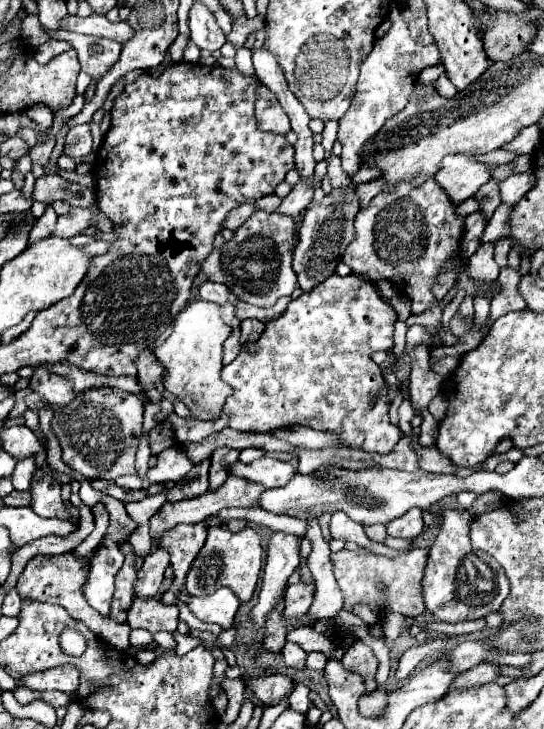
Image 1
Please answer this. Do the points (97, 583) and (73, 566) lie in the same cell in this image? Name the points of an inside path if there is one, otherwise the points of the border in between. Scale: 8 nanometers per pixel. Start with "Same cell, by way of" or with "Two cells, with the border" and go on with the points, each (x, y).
Two cells, with the border (96, 552), (96, 555), (92, 558), (92, 566), (90, 566), (90, 573), (84, 584), (83, 593), (93, 609), (99, 611), (101, 615), (110, 616)

